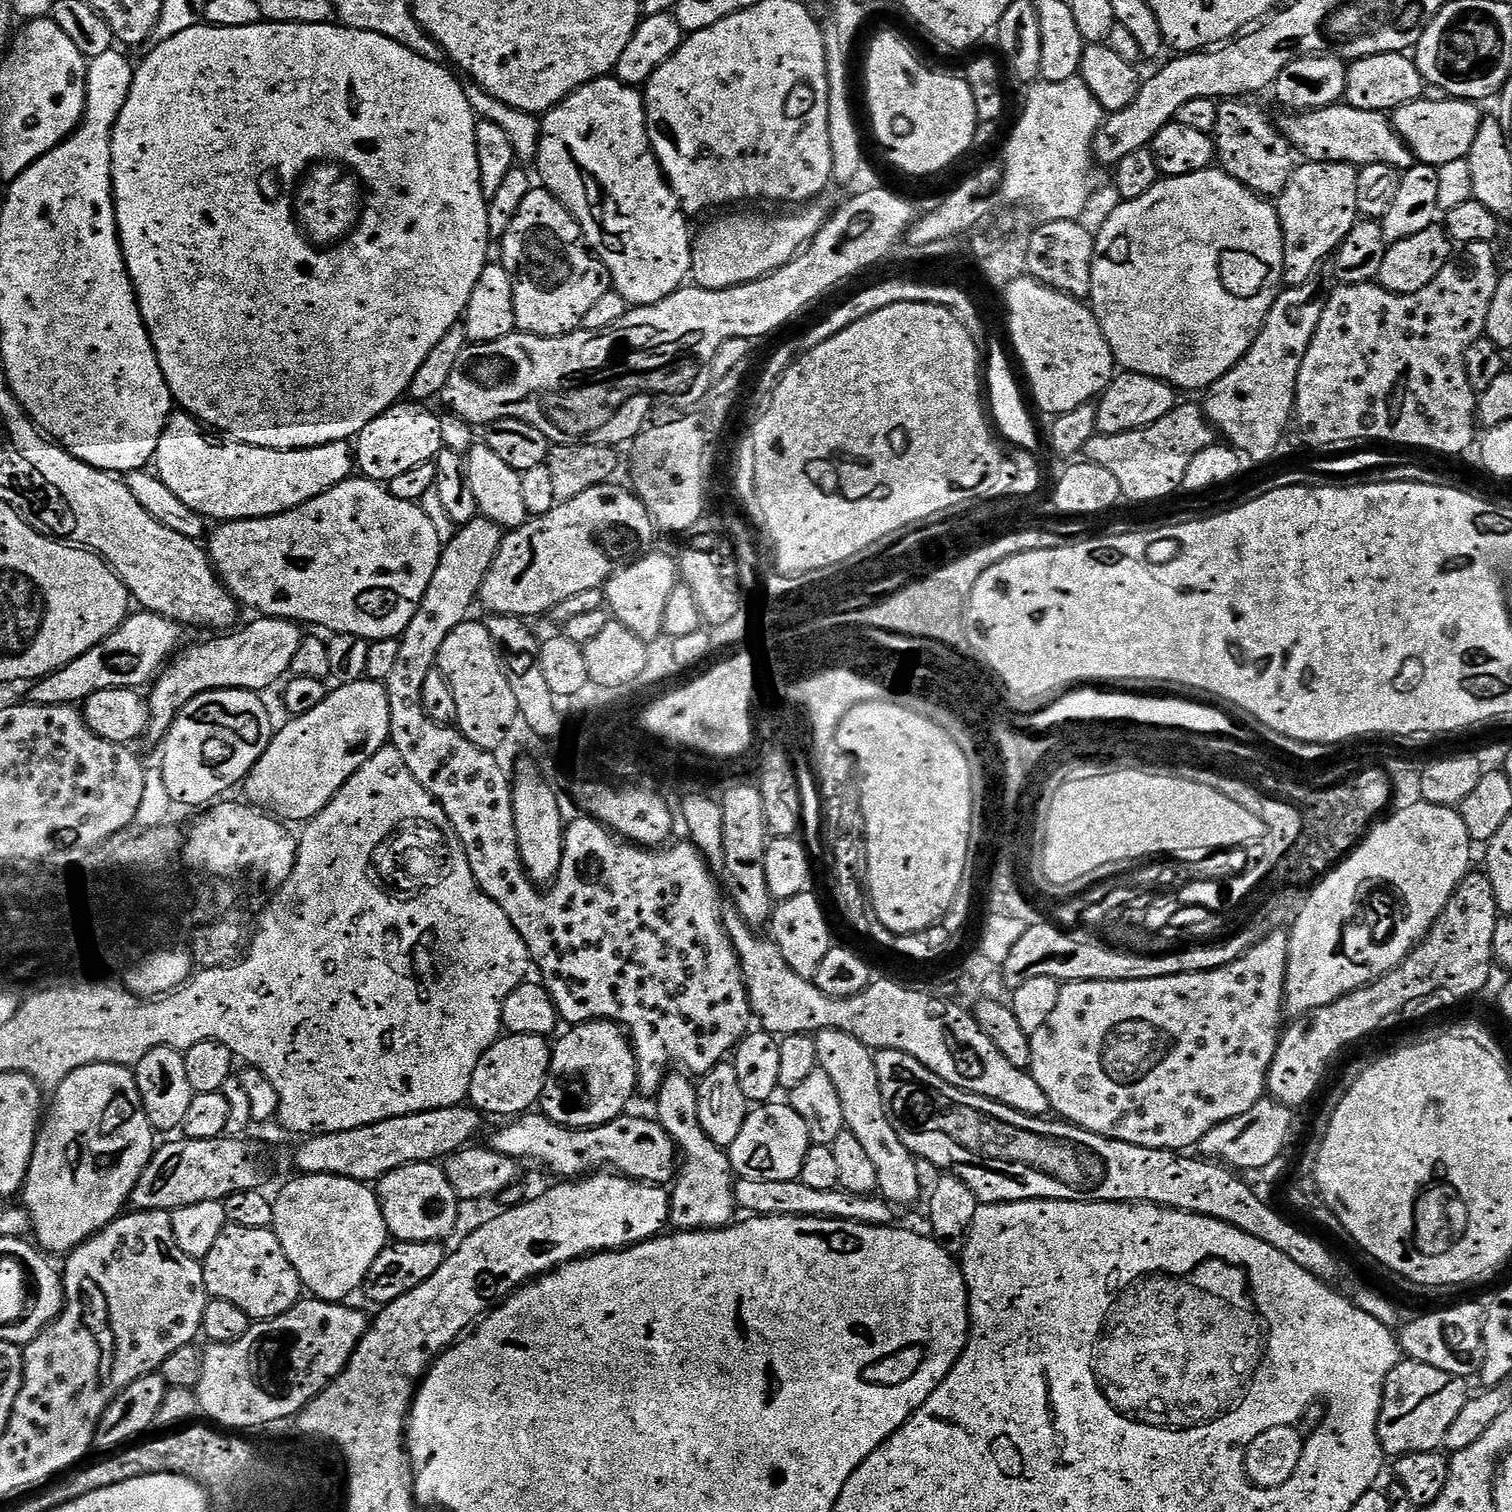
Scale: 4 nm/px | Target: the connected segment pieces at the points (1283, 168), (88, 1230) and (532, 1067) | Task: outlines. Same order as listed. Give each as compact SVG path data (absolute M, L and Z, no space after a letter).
M1226 100L1216 116L1212 136L1219 165L1235 182L1256 194L1277 195L1296 167L1296 154L1277 127L1270 127L1263 110L1242 100Z
M91 1064L85 1068L74 1070L55 1089L56 1101L51 1101L50 1111L43 1121L40 1135L36 1137L36 1149L28 1167L28 1178L24 1181L22 1197L23 1207L31 1216L31 1231L45 1253L63 1252L69 1254L80 1244L84 1244L97 1232L107 1229L113 1220L125 1211L124 1203L131 1201L136 1184L144 1174L148 1161L148 1129L152 1124L148 1116L132 1116L132 1124L124 1128L124 1136L116 1140L116 1128L104 1128L104 1136L100 1136L100 1124L88 1124L87 1139L80 1140L80 1148L76 1148L76 1108L106 1108L117 1111L128 1108L124 1100L140 1101L136 1074L131 1067L116 1064Z
M508 1034L492 1044L490 1050L486 1050L486 1054L478 1062L472 1075L470 1090L466 1093L471 1107L484 1114L489 1112L492 1116L508 1116L506 1118L516 1118L527 1113L533 1107L531 1104L545 1095L550 1084L552 1048L548 1043L549 1041L543 1036Z

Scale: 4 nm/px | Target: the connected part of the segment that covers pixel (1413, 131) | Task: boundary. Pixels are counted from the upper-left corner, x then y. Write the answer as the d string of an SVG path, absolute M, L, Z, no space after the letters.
M1421 98L1403 104L1391 113L1390 121L1397 135L1401 137L1421 165L1441 166L1463 160L1472 143L1477 143L1482 112L1471 100Z

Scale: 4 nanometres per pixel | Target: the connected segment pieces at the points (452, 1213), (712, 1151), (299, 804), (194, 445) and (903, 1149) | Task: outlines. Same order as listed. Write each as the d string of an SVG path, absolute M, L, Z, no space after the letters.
M439 1163L407 1164L395 1168L378 1181L374 1191L380 1197L380 1209L384 1211L389 1233L397 1241L419 1245L423 1245L424 1240L439 1241L444 1238L444 1224L448 1224L448 1220L458 1220L458 1197Z
M682 1070L666 1075L656 1095L656 1120L668 1132L679 1148L682 1163L669 1199L669 1223L677 1231L700 1228L722 1228L733 1223L736 1207L735 1177L725 1149L712 1142L698 1119L697 1085Z
M372 678L344 682L336 687L340 688L333 687L321 705L289 719L289 724L281 732L279 729L275 733L262 758L249 770L242 789L257 809L284 822L307 822L333 800L338 790L359 768L366 766L366 762L389 743L392 719L387 687L383 683L375 684Z
M173 415L164 425L164 437L160 439L160 446L156 451L154 468L166 487L174 490L174 494L178 494L178 498L182 498L182 502L186 502L190 510L200 513L209 521L264 520L267 516L277 516L318 498L326 490L338 486L353 475L354 448L351 443L339 440L317 448L292 448L289 452L239 442L215 444L200 433L201 425L193 417L179 415Z
M842 1030L817 1032L814 1039L819 1071L830 1074L842 1098L844 1121L858 1142L862 1142L862 1150L870 1154L870 1160L878 1170L879 1191L883 1199L896 1206L914 1203L922 1196L916 1164L918 1160L902 1142L902 1138L898 1138L898 1130L894 1130L890 1108L880 1088L873 1049Z

